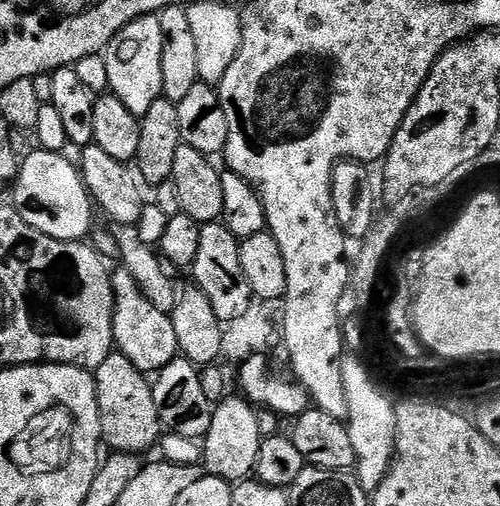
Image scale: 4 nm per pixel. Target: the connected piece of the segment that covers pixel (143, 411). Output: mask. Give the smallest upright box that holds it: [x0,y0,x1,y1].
[95,353,161,453]

